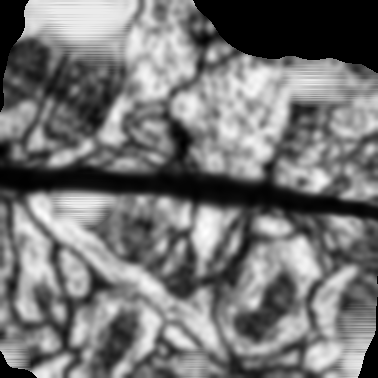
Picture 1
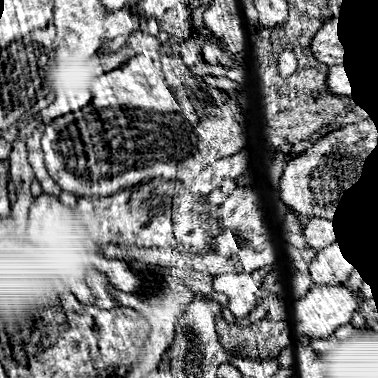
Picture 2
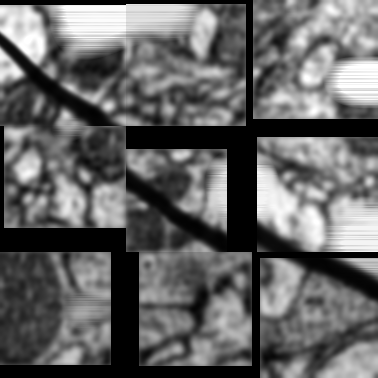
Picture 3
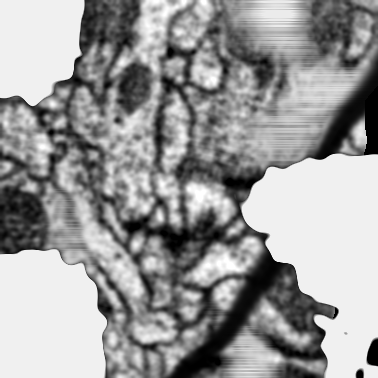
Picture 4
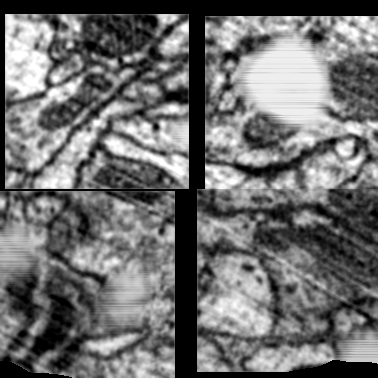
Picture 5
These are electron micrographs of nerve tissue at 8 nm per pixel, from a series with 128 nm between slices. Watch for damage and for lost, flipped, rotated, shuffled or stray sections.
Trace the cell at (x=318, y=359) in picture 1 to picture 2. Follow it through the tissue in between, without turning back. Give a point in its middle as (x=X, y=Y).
(x=319, y=233)

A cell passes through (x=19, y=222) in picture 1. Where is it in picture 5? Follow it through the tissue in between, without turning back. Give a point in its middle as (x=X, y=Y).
(x=55, y=184)

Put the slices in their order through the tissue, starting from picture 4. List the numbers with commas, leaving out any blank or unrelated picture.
4, 5, 3, 2, 1

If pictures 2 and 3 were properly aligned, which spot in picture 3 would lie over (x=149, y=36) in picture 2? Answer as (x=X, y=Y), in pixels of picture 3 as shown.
(x=137, y=111)

